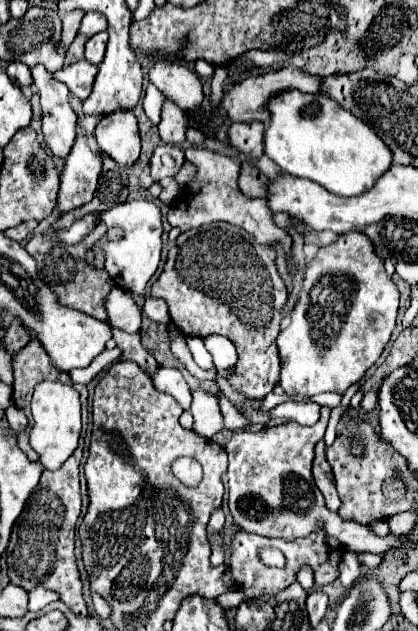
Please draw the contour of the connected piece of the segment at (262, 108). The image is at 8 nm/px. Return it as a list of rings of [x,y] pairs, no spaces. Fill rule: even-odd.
[[[286,65],[282,69],[276,69],[276,71],[268,71],[264,75],[252,75],[252,77],[246,77],[242,79],[240,83],[234,83],[232,87],[228,87],[224,91],[224,97],[220,101],[220,109],[226,113],[226,117],[230,121],[238,121],[238,123],[248,123],[248,121],[270,121],[270,113],[266,109],[266,103],[268,99],[272,99],[276,93],[282,93],[282,91],[288,91],[288,89],[298,89],[302,93],[318,93],[320,91],[320,77],[314,77],[314,75],[308,75],[300,69],[296,69],[294,65]]]

